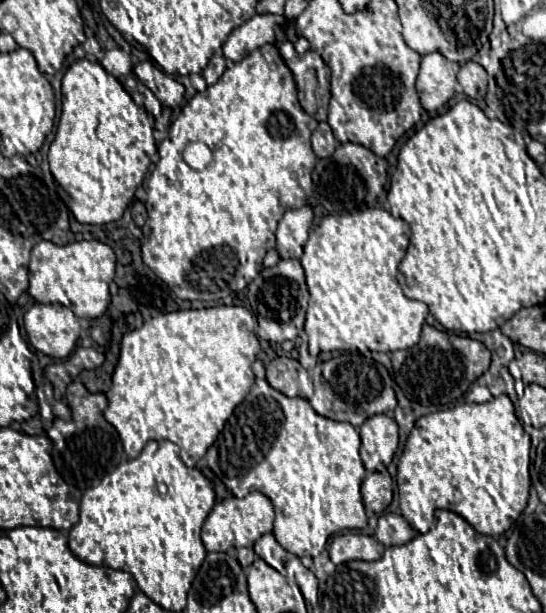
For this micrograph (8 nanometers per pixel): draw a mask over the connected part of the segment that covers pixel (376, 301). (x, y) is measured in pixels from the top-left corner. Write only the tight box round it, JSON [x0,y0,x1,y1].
[300,209,428,355]

